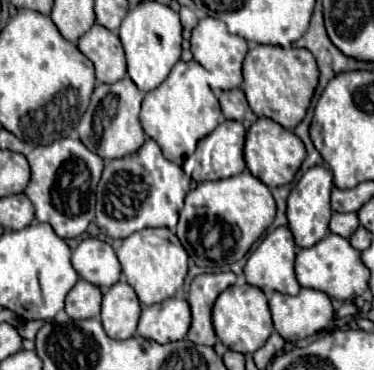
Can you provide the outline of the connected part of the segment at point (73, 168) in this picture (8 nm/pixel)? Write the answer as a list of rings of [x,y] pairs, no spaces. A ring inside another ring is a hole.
[[[63,138],[49,146],[37,146],[29,156],[31,182],[25,190],[35,206],[35,218],[53,226],[61,238],[77,238],[95,220],[95,190],[103,174],[103,160],[83,148],[81,140]]]

